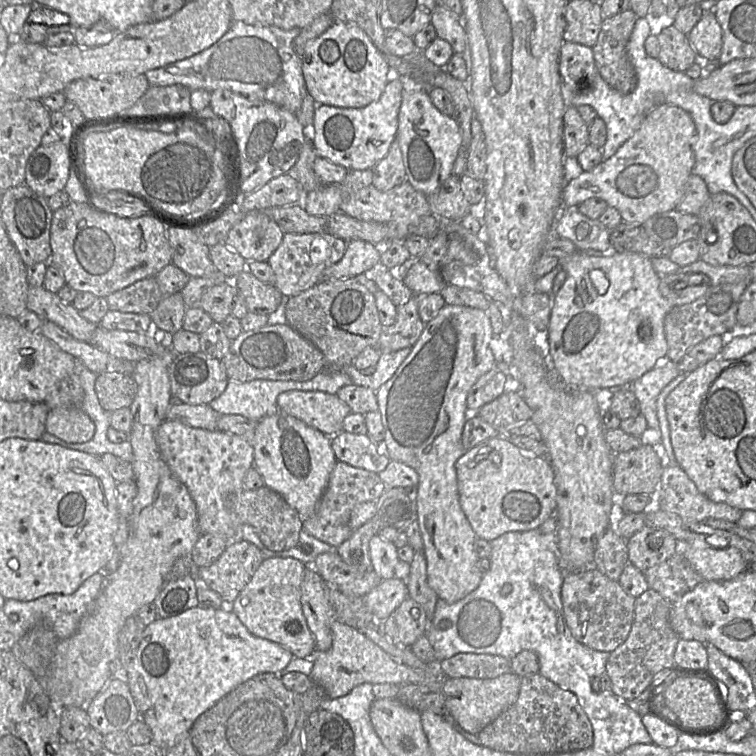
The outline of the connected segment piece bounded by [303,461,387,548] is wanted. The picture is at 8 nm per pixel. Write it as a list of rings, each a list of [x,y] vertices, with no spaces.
[[[337,461],[314,513],[303,520],[303,530],[334,548],[338,547],[353,532],[349,526],[352,509],[362,502],[377,501],[386,488],[378,473]]]

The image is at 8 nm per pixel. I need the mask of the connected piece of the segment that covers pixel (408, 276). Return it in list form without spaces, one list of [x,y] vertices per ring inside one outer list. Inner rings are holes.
[[[421,260],[409,268],[402,281],[414,295],[439,293],[446,285],[440,276],[438,266],[428,266]]]

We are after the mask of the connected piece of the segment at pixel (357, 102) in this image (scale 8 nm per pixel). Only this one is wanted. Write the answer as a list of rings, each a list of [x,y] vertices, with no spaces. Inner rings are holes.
[[[339,21],[306,43],[302,73],[307,92],[316,102],[342,108],[362,108],[377,100],[392,74],[385,55],[368,35],[355,23]]]

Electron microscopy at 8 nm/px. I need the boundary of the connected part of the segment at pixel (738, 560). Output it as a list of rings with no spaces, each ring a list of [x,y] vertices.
[[[704,542],[680,544],[679,551],[687,558],[703,581],[728,581],[749,569],[735,547],[716,549]]]

